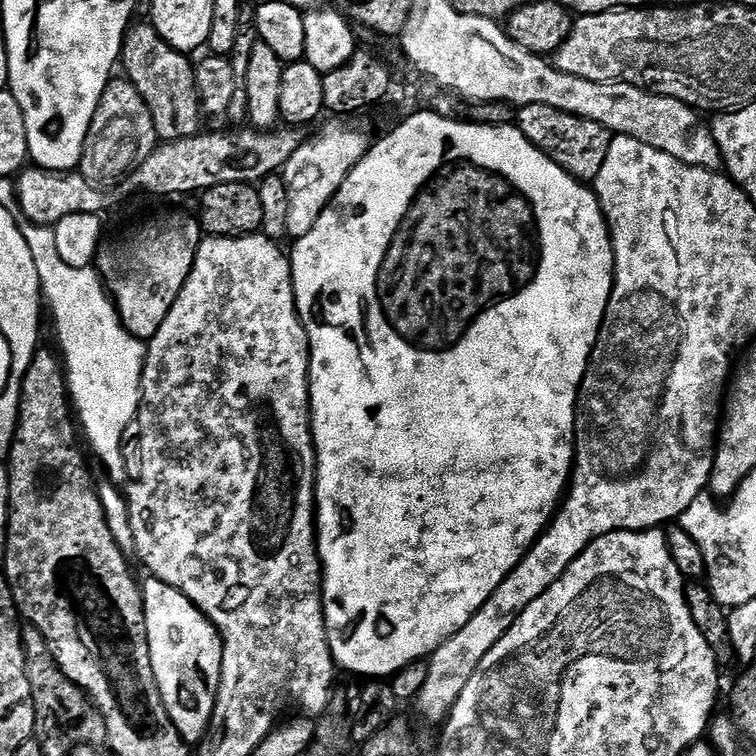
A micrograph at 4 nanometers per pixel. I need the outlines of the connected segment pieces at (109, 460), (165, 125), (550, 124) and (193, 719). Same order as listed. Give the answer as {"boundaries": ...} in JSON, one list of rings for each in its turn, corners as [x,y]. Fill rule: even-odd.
{"boundaries":[[[[20,224],[22,234],[26,238],[26,246],[30,246],[30,254],[38,257],[41,265],[48,264],[46,276],[56,280],[56,288],[64,292],[68,299],[68,356],[66,355],[66,375],[68,378],[68,394],[74,409],[75,419],[82,429],[83,439],[87,447],[92,447],[91,455],[100,459],[100,464],[108,472],[124,472],[128,464],[124,461],[124,435],[128,427],[135,425],[140,411],[140,395],[142,394],[142,370],[144,369],[145,341],[139,340],[126,330],[120,321],[120,315],[108,294],[104,281],[100,279],[95,267],[75,268],[66,266],[62,258],[58,258],[58,246],[54,243],[52,228],[46,224]]],[[[133,23],[124,35],[122,72],[136,87],[138,94],[142,94],[150,110],[150,118],[154,118],[156,135],[161,141],[171,142],[200,135],[202,105],[200,91],[196,89],[196,69],[193,61],[185,53],[170,47],[151,23]]],[[[525,104],[515,113],[514,124],[535,148],[545,152],[550,159],[558,162],[558,166],[562,166],[562,170],[581,182],[594,182],[598,178],[598,170],[602,170],[606,150],[610,150],[613,138],[613,133],[606,126],[554,110],[554,106]]],[[[155,578],[143,581],[144,621],[150,646],[150,666],[166,706],[169,725],[192,746],[208,735],[222,674],[224,653],[216,625],[197,608],[186,594]]]]}

